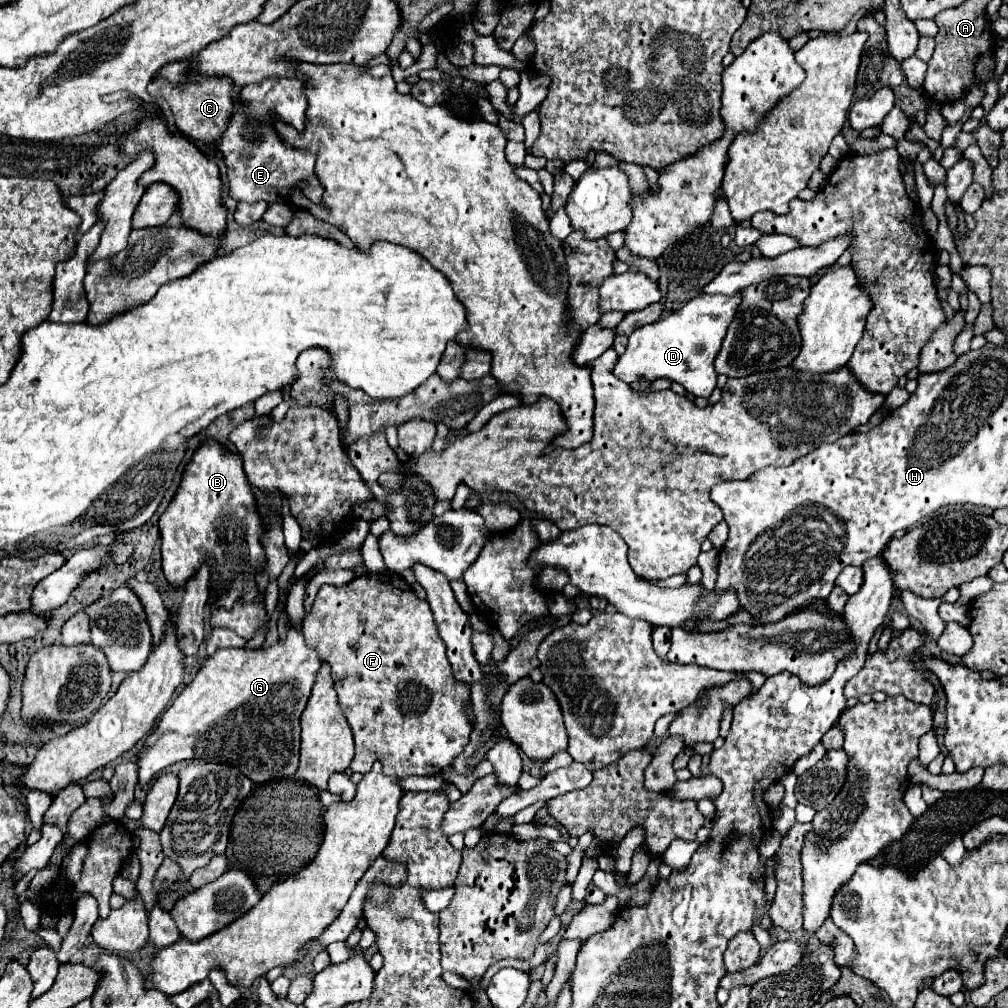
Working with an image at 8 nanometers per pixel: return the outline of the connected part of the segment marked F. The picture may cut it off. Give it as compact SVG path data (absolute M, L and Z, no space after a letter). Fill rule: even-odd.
M371 572L343 586L323 584L311 614L303 620L303 636L307 646L331 664L341 708L355 734L355 756L349 766L353 772L365 774L375 760L381 760L389 776L431 776L451 766L453 758L463 752L471 734L471 722L465 712L469 684L455 680L429 602L417 598L401 574Z

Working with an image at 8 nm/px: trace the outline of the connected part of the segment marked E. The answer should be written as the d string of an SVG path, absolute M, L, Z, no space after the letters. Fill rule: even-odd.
M269 78L261 84L245 86L239 92L241 106L235 108L233 120L225 136L219 142L219 152L227 164L229 178L229 194L239 202L287 202L289 186L297 182L305 182L303 192L313 202L321 202L323 188L319 186L313 166L315 156L305 150L287 148L273 130L273 118L283 118L287 124L297 124L297 128L305 128L305 108L307 100L301 92L303 82L297 78Z

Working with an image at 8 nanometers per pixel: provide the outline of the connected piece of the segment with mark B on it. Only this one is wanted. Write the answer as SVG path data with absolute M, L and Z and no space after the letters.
M213 438L201 442L181 476L171 504L159 518L159 530L163 572L171 584L183 586L207 562L213 568L211 584L217 582L219 588L227 588L221 606L231 608L237 598L255 600L257 584L253 572L265 560L259 544L261 520L255 512L255 498L247 486L243 460L237 452L227 450Z

